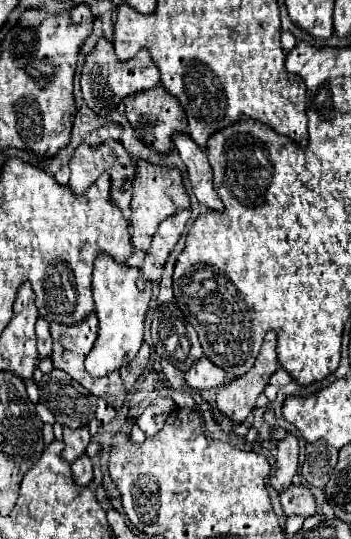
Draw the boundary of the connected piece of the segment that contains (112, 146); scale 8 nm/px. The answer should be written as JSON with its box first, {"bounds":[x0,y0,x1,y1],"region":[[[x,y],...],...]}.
{"bounds":[69,139,135,209],"region":[[[109,139],[109,141],[105,141],[97,147],[81,143],[69,159],[69,169],[71,169],[69,185],[77,195],[81,195],[101,173],[107,171],[111,175],[111,199],[113,199],[113,203],[117,203],[119,209],[129,207],[129,203],[131,203],[131,183],[133,183],[133,177],[135,177],[135,165],[133,165],[129,153],[123,149],[123,145],[119,141]]]}

